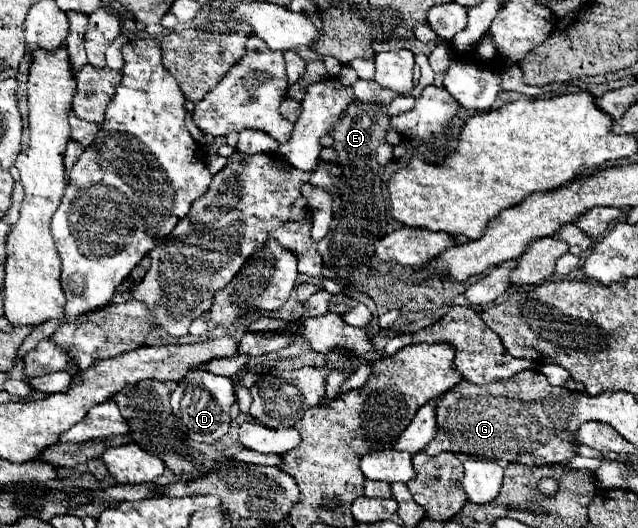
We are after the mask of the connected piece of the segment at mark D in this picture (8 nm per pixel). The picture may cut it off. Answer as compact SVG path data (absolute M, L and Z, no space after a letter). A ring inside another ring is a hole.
M203 368L189 370L183 380L179 380L175 392L171 394L171 408L177 420L181 422L185 434L195 440L195 442L205 442L213 444L217 442L223 434L227 434L225 428L229 428L229 408L235 402L233 394L233 382L227 376L217 376L211 374Z

